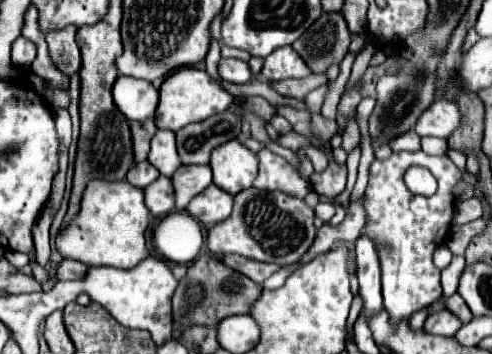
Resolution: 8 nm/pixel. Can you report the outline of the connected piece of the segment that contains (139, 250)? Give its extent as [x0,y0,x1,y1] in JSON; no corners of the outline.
[56,179,150,269]

